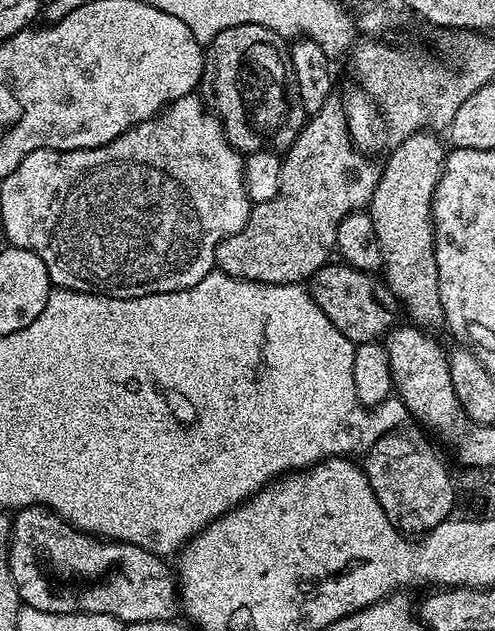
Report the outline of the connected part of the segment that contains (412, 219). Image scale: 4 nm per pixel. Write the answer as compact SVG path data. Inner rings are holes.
M432 130L405 136L380 168L378 186L366 211L372 216L382 246L382 280L389 292L408 311L413 325L432 330L444 319L442 298L438 294L438 262L434 252L432 199L444 173L446 147Z

